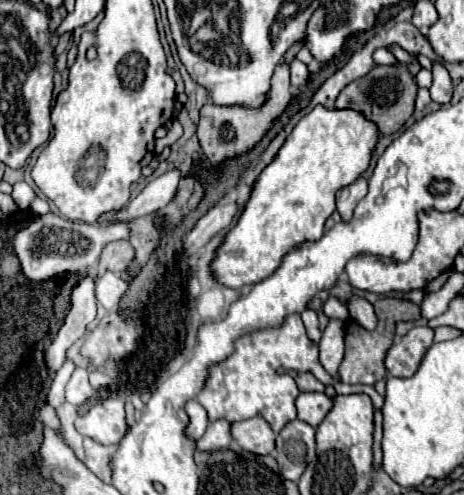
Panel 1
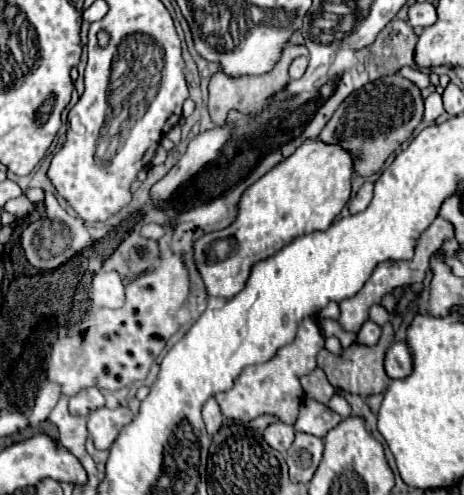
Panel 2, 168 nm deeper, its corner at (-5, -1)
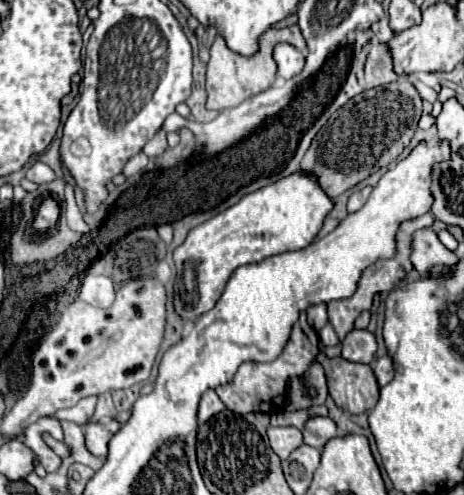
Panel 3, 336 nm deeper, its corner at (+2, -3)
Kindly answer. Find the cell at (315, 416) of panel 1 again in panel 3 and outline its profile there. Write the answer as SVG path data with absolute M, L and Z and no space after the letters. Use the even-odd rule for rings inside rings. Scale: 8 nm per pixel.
M313 417L303 427L303 439L315 449L323 449L329 439L337 437L337 427L329 417Z

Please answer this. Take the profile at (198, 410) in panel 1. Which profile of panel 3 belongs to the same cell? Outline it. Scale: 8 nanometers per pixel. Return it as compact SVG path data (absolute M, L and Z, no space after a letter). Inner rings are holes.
M207 389L199 401L199 423L205 423L209 417L213 417L217 411L223 411L225 405L223 401L217 397L215 389Z

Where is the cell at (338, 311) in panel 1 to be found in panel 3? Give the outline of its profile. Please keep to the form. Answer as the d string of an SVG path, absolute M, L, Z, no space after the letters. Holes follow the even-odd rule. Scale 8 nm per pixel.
M319 303L319 305L311 305L309 309L307 309L307 319L309 319L309 325L315 329L315 331L319 331L329 319L327 319L327 307L325 307L325 303Z

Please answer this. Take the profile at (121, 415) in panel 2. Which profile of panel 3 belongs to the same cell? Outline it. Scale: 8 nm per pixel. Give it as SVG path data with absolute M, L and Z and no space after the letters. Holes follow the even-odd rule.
M111 419L107 423L89 423L87 425L87 449L97 455L97 457L105 457L107 455L107 443L109 439L119 431L121 423L117 419Z

